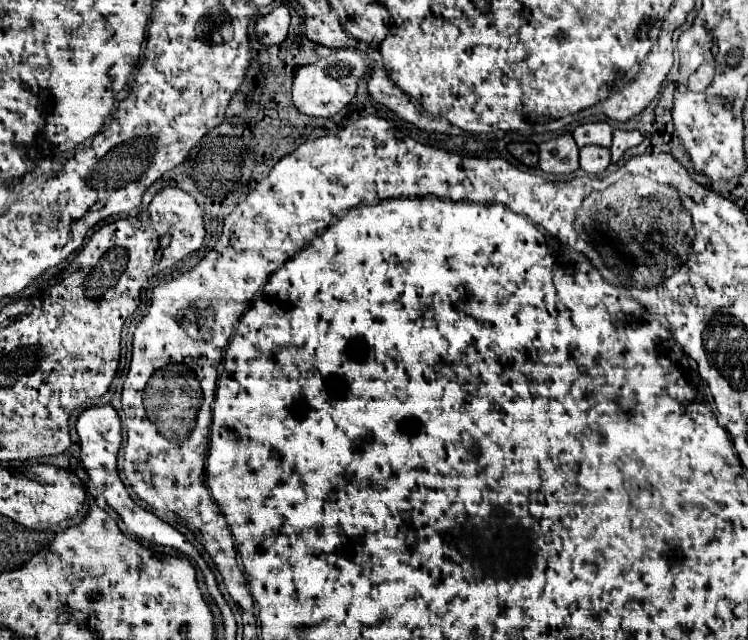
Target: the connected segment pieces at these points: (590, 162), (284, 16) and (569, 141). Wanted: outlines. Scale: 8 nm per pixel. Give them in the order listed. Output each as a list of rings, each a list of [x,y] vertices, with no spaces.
[[[586,145],[580,149],[580,167],[586,173],[598,175],[598,173],[606,171],[608,165],[610,165],[610,151],[606,147]]]
[[[280,5],[280,7],[276,7],[272,13],[264,15],[256,23],[256,35],[258,35],[262,45],[274,45],[274,43],[278,45],[278,43],[282,43],[286,39],[288,27],[290,27],[288,7]]]
[[[572,133],[540,145],[540,169],[546,173],[572,173],[578,169],[578,145]]]

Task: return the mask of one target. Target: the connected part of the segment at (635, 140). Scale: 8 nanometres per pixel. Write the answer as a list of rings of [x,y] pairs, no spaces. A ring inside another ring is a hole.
[[[616,129],[614,131],[614,141],[612,141],[612,147],[610,147],[612,161],[616,163],[624,155],[626,149],[636,147],[640,143],[642,143],[642,133],[640,131],[620,131],[620,129]]]

